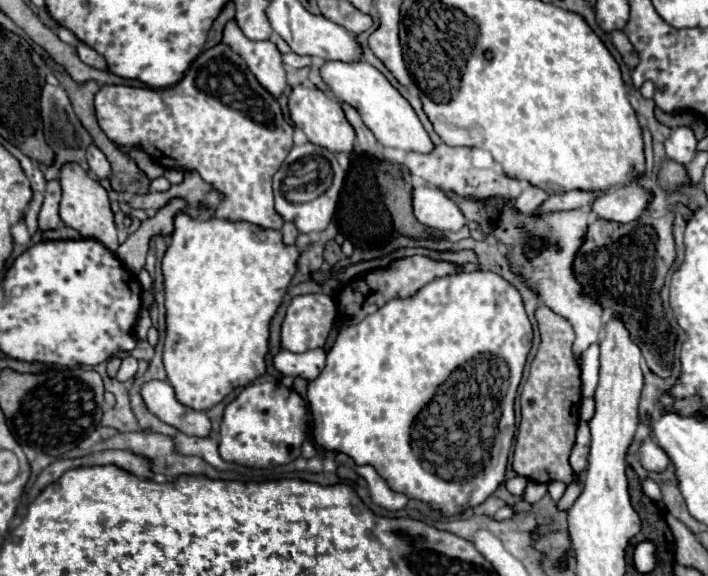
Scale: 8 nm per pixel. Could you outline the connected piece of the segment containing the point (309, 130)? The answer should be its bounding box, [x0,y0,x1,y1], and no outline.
[288,85,356,153]

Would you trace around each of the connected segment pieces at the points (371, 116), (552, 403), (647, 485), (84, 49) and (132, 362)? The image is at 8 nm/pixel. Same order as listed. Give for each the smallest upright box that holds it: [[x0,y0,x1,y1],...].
[[320,61,434,153],[512,307,580,483],[642,478,662,503],[76,43,106,71],[116,357,138,381]]

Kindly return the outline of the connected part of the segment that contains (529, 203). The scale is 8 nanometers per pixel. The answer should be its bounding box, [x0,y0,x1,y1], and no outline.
[514,187,548,213]

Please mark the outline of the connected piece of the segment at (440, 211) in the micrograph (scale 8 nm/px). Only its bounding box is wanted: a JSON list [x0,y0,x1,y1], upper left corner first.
[412,185,466,231]

